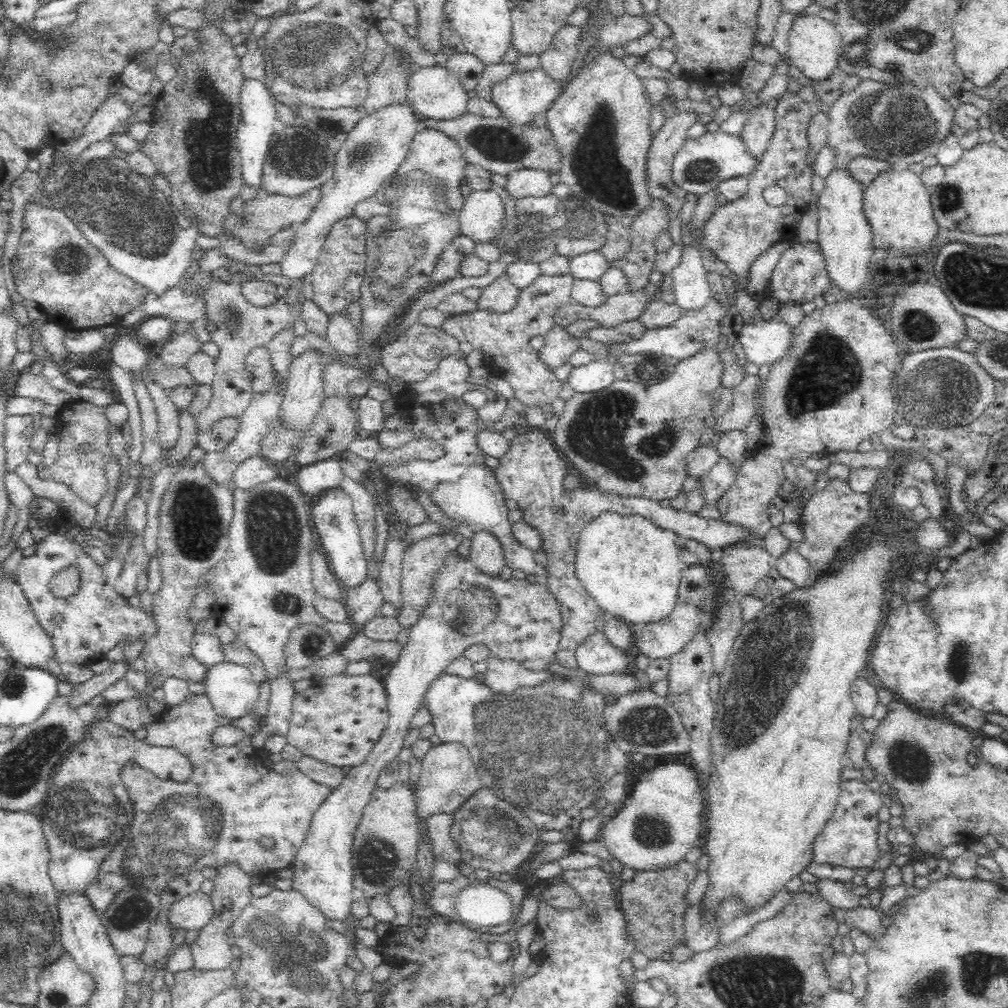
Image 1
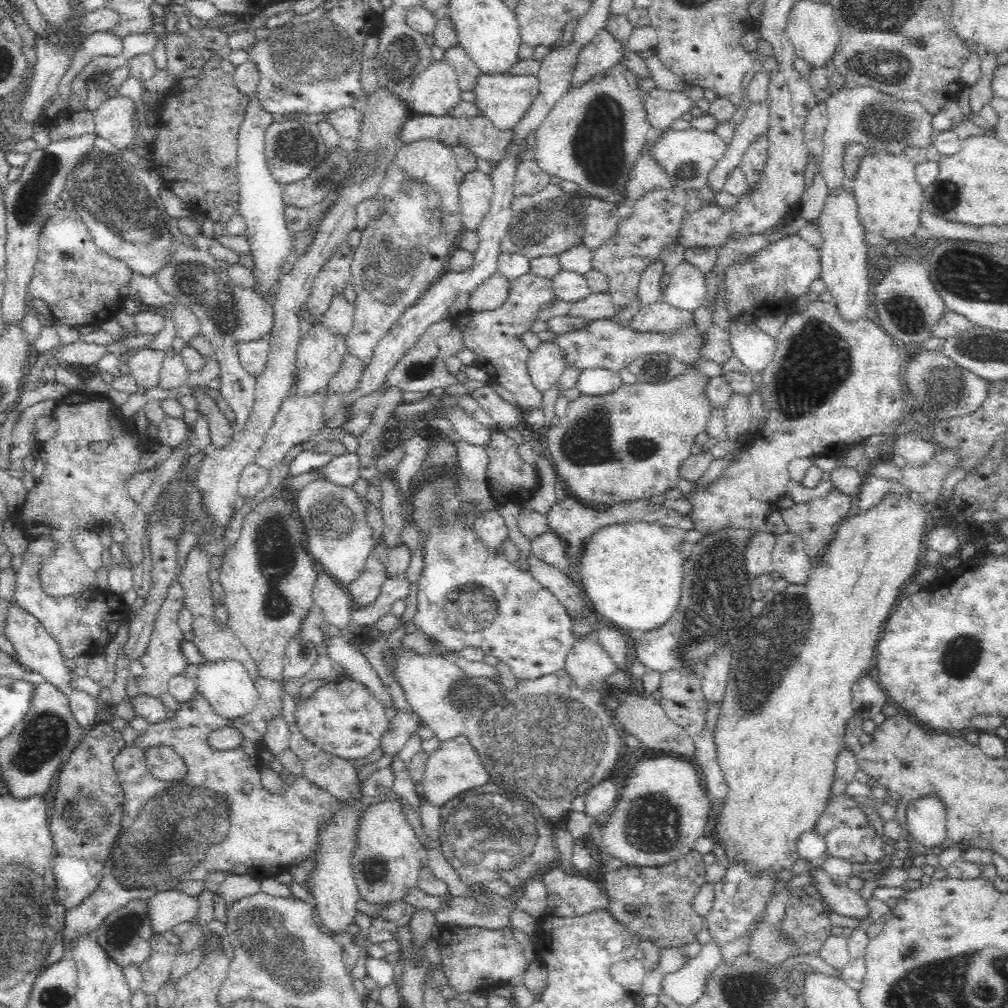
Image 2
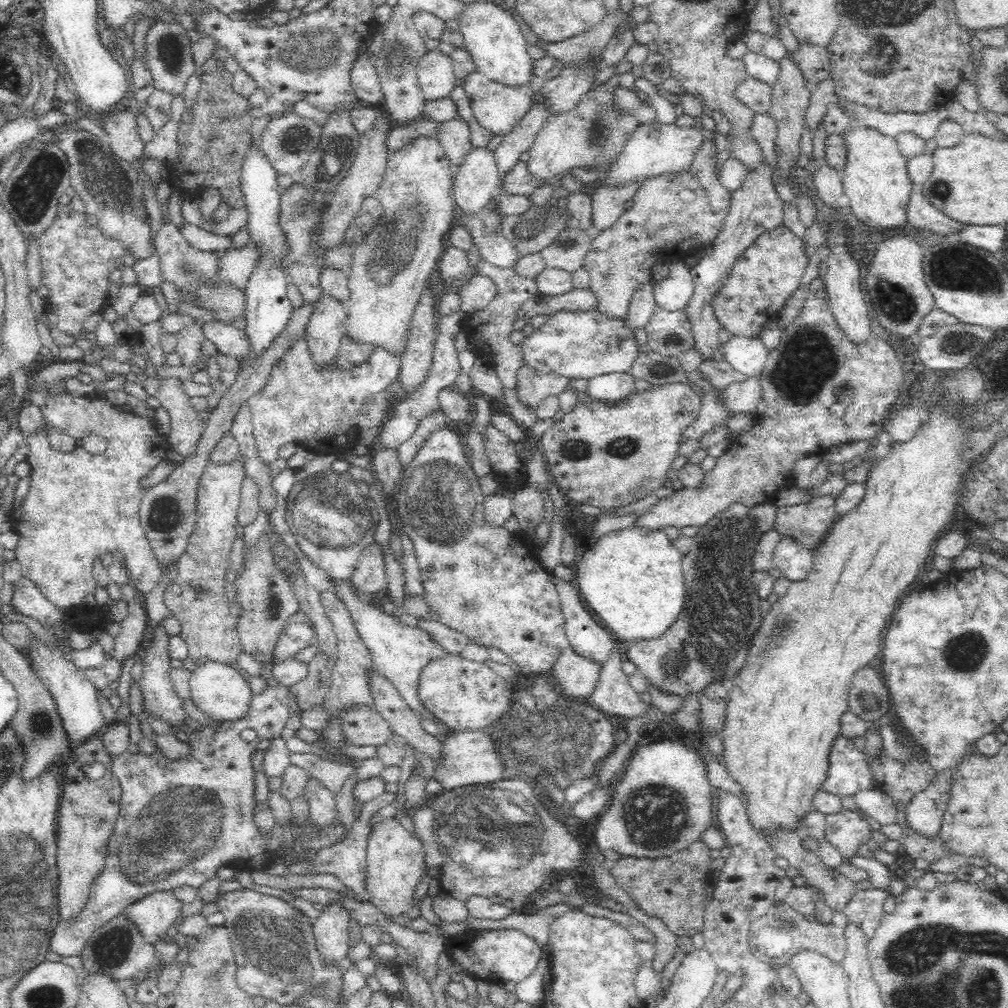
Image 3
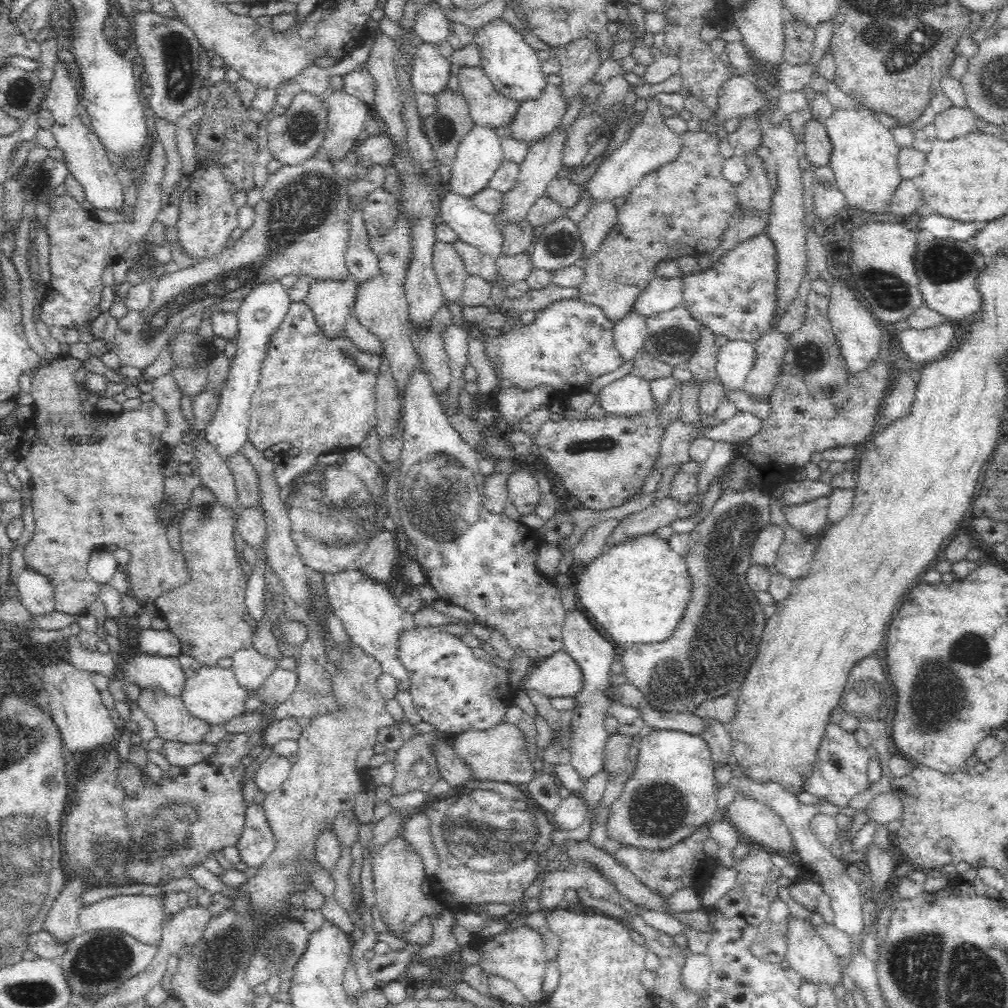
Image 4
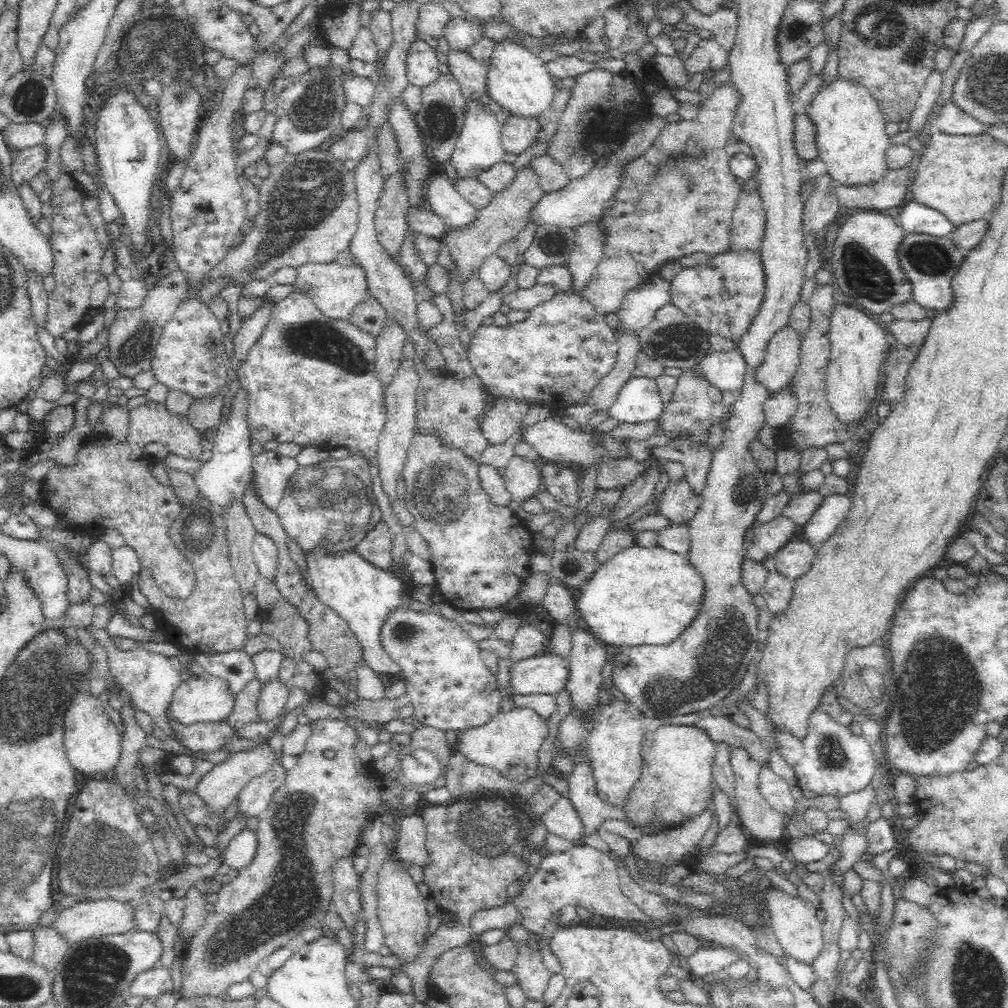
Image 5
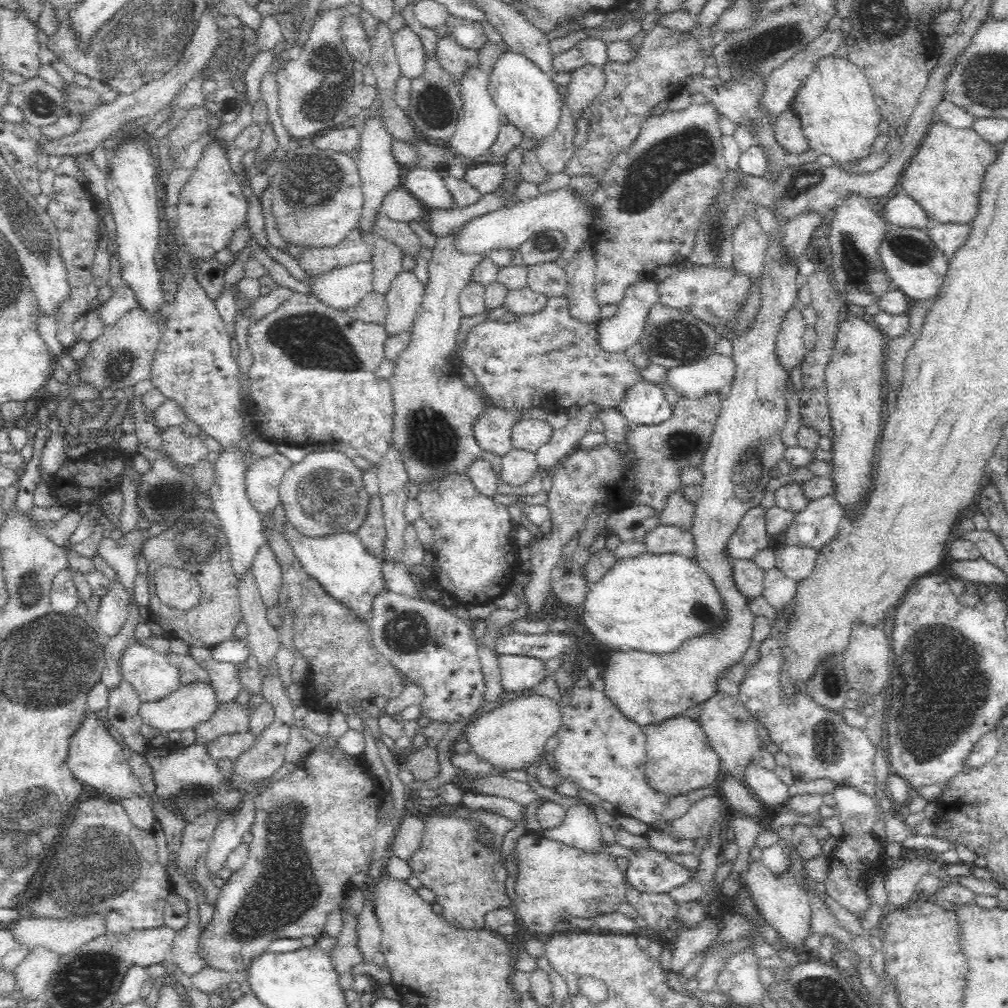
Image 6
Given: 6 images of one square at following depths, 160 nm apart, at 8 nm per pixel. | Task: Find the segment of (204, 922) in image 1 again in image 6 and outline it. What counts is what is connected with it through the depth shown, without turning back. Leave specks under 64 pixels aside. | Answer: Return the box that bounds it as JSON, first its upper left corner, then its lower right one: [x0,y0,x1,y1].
[11,914,107,957]

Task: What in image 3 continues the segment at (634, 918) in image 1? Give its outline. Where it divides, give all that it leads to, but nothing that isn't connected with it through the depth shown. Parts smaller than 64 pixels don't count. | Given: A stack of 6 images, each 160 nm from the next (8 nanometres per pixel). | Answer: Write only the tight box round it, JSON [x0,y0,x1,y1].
[608,840,712,938]

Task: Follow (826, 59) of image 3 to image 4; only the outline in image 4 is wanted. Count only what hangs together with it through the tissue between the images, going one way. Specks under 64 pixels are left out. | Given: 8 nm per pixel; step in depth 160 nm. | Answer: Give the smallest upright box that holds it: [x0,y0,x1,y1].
[783,20,815,66]

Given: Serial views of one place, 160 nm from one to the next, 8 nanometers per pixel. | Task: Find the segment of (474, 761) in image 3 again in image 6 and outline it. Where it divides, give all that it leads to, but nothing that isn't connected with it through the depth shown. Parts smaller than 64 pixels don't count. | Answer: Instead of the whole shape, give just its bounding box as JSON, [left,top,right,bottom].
[465,695,561,772]

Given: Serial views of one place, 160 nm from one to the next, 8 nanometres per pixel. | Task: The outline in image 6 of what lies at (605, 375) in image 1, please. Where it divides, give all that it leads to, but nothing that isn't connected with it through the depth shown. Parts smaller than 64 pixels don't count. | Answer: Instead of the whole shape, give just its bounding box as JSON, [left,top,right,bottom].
[615,377,673,425]

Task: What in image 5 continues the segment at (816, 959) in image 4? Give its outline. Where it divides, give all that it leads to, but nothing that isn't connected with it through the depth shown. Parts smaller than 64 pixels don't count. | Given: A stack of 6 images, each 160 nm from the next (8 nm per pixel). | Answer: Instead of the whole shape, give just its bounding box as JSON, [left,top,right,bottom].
[765,885,824,966]

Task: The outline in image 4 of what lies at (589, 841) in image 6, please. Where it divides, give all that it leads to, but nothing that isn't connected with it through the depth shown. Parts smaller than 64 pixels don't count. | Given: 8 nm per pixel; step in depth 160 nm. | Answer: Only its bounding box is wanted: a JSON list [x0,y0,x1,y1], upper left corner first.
[562,607,619,782]

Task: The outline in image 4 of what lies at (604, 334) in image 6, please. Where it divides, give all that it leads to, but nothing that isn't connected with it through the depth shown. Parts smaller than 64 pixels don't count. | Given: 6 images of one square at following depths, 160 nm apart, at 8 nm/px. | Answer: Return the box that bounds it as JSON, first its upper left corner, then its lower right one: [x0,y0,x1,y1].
[634,275,684,316]

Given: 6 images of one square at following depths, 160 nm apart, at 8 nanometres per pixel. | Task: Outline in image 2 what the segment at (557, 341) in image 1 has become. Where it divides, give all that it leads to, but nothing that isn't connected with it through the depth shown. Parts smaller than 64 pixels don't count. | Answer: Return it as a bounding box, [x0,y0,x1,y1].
[527,341,567,392]

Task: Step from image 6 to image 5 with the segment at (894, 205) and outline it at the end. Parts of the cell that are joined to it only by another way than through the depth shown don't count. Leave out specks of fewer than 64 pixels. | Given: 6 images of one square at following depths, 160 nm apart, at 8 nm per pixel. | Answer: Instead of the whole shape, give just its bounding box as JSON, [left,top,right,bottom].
[897,200,956,238]

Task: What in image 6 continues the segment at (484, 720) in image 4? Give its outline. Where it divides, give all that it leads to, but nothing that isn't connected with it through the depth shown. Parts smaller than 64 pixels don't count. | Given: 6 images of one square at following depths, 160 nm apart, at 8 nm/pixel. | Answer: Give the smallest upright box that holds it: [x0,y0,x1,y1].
[368,590,489,724]

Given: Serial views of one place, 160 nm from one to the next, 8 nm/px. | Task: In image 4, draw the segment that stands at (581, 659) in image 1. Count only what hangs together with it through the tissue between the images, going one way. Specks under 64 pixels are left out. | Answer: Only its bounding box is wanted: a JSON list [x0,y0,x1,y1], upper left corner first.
[524,650,586,699]

